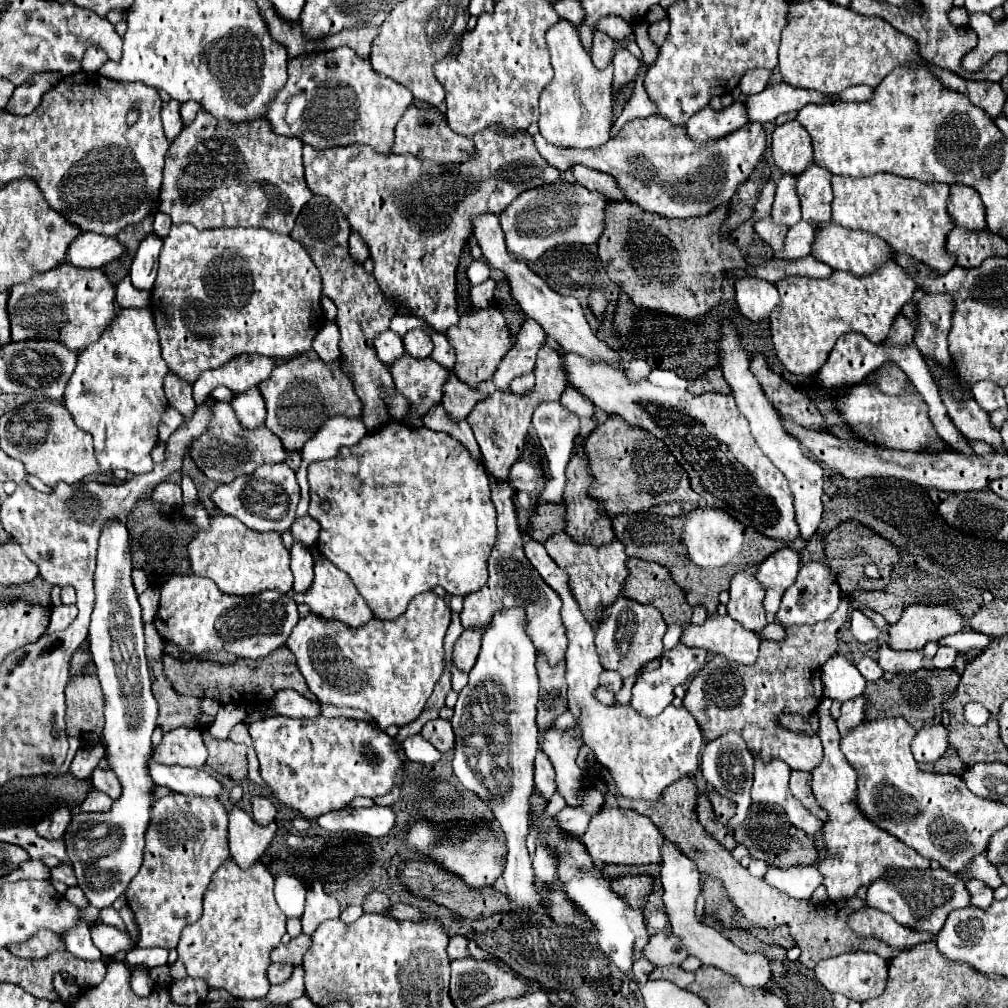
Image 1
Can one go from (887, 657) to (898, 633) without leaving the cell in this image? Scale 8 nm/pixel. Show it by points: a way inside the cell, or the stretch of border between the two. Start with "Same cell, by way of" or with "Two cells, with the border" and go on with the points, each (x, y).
Two cells, with the border (886, 641), (889, 643), (889, 646), (891, 648), (894, 648), (895, 650), (921, 650)

